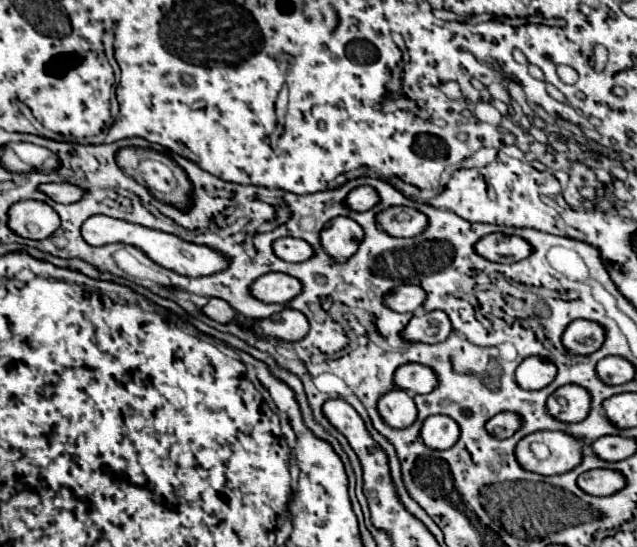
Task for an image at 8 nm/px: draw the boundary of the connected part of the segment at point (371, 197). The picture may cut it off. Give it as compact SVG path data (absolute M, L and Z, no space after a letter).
M362 185L362 187L356 187L356 189L348 195L346 203L348 203L354 211L368 211L368 209L372 209L374 205L380 203L380 197L378 197L378 191L376 191L374 187Z

